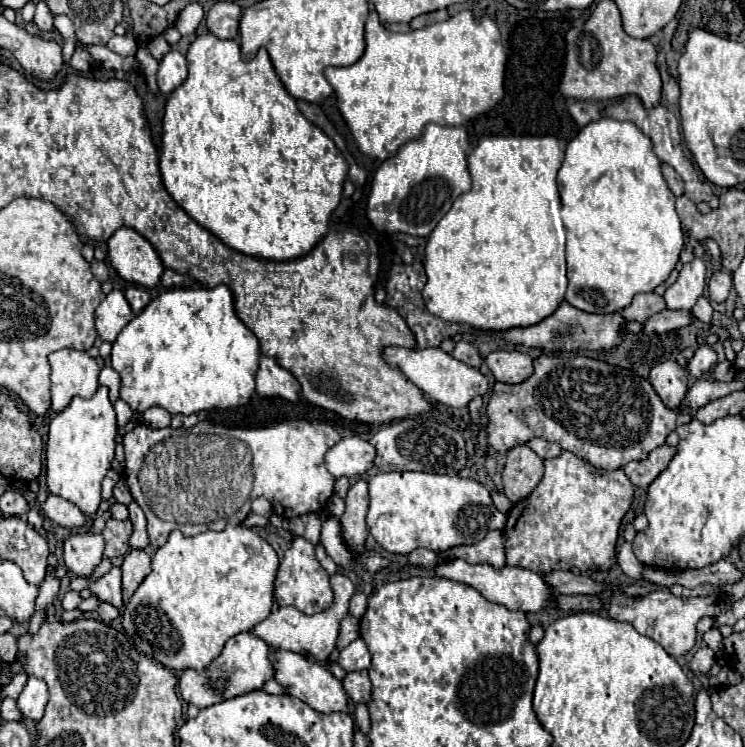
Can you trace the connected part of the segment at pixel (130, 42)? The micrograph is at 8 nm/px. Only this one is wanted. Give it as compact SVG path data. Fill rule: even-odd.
M113 35L107 43L107 47L119 55L135 55L137 51L137 41L133 35Z

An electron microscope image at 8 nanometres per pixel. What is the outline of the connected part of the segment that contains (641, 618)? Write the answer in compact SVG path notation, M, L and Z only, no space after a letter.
M657 589L645 597L631 599L623 593L615 593L609 605L609 615L615 621L631 623L641 635L651 637L657 641L669 655L685 655L695 645L695 625L701 617L715 617L721 613L723 603L715 597L695 597L695 599L681 599L675 597L669 589Z

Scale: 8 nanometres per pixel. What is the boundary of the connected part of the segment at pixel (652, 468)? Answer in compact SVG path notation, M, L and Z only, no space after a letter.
M661 445L661 447L653 449L653 453L649 453L649 457L645 461L629 461L629 465L623 465L621 469L633 485L645 489L667 467L673 453L675 453L675 447Z

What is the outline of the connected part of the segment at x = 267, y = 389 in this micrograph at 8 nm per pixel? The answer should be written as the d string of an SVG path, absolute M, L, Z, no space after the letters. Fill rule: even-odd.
M263 355L257 371L257 393L261 397L281 397L295 403L301 399L301 385L287 369Z

